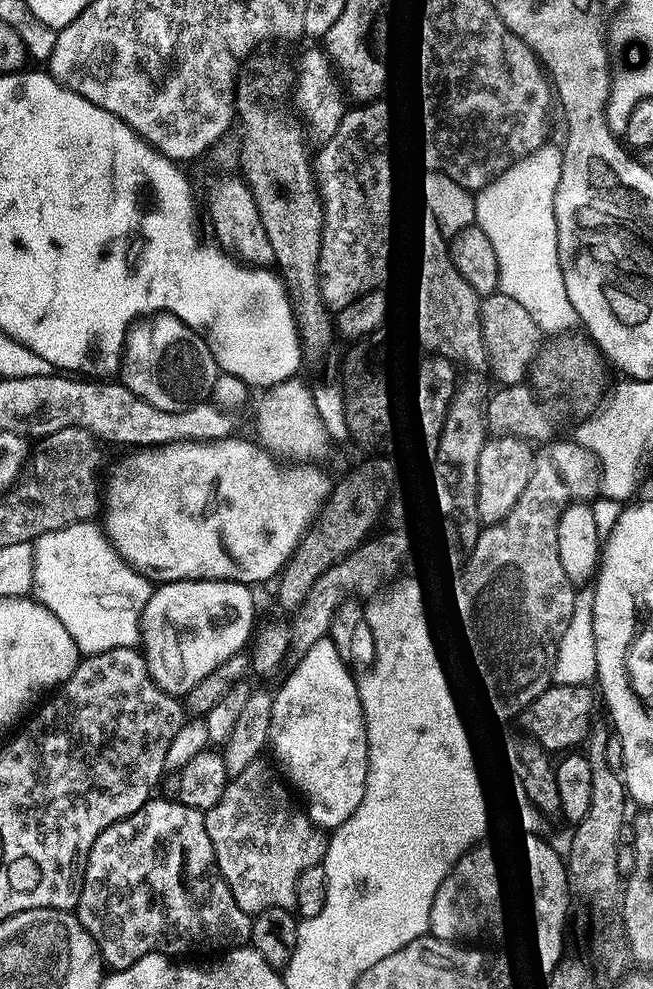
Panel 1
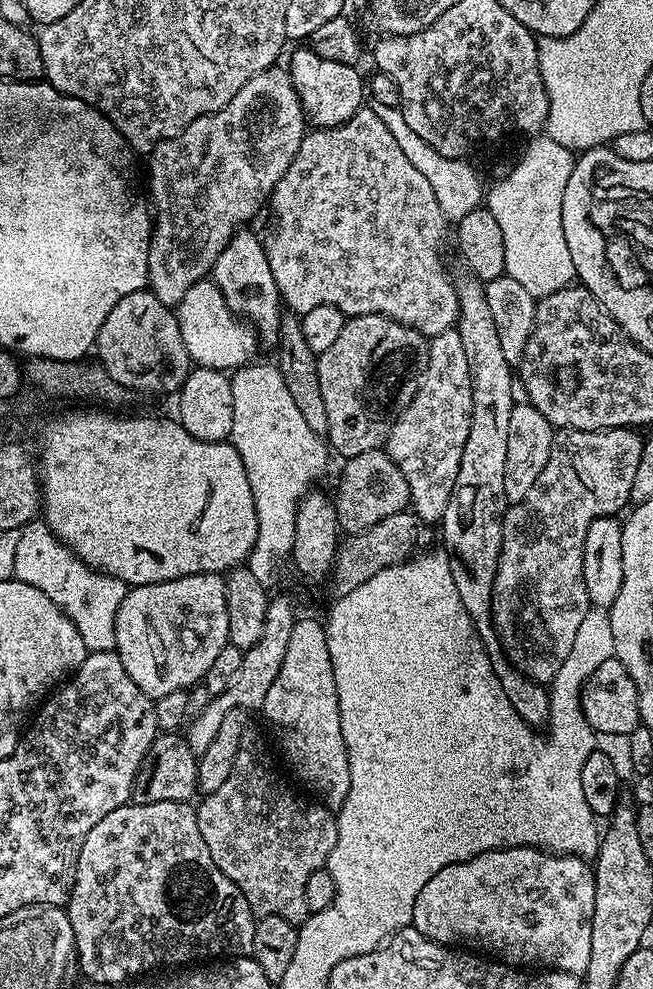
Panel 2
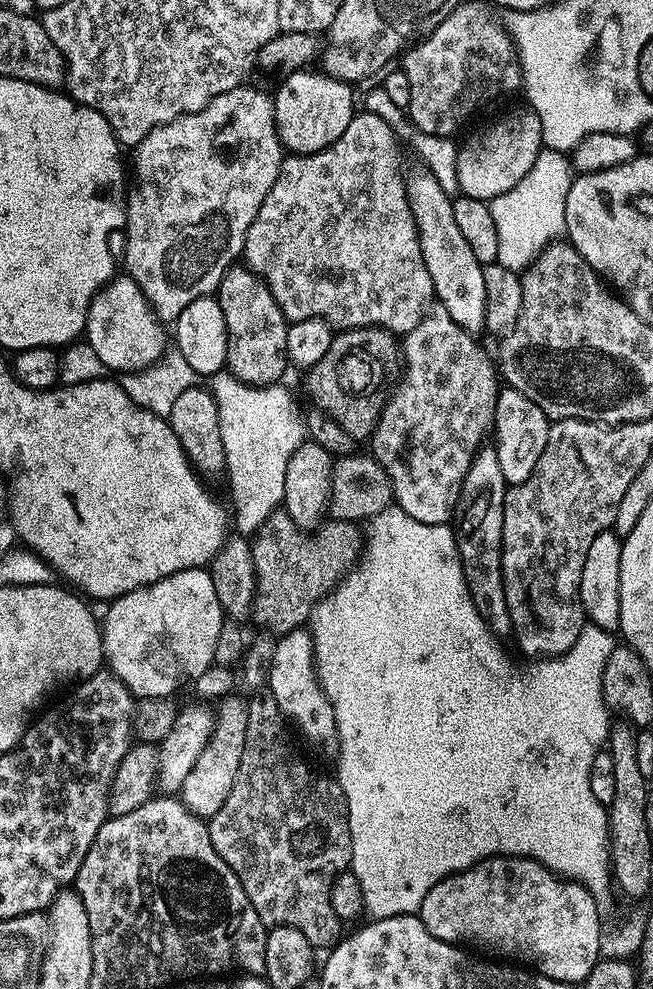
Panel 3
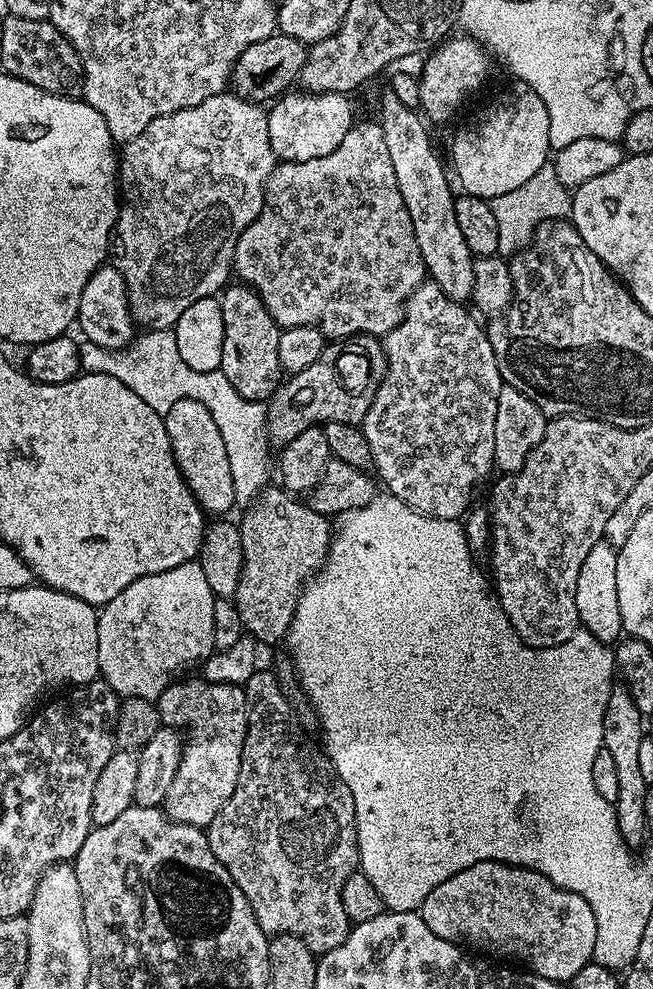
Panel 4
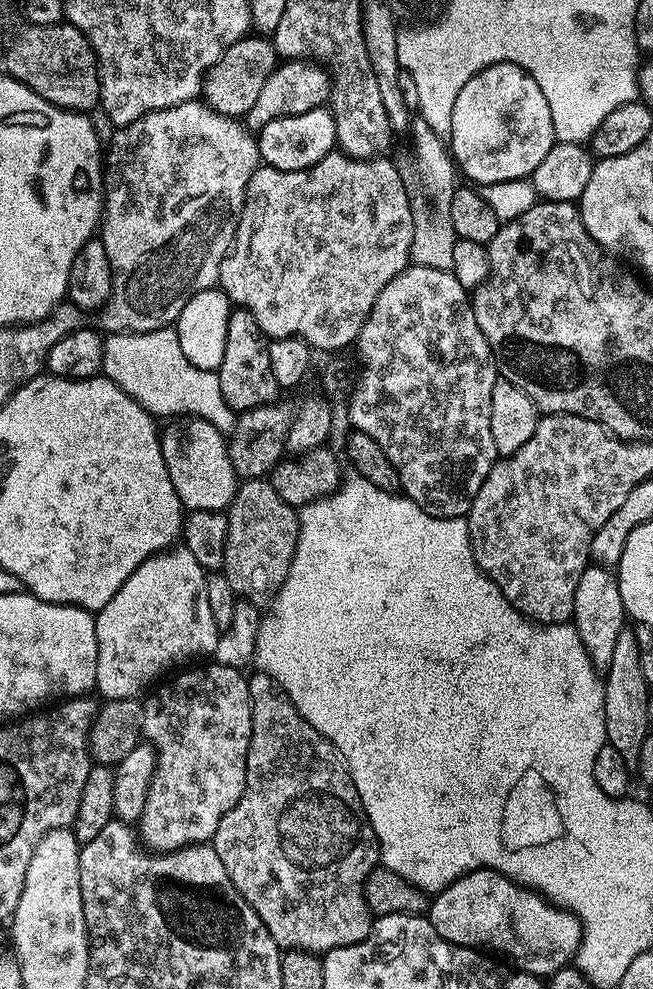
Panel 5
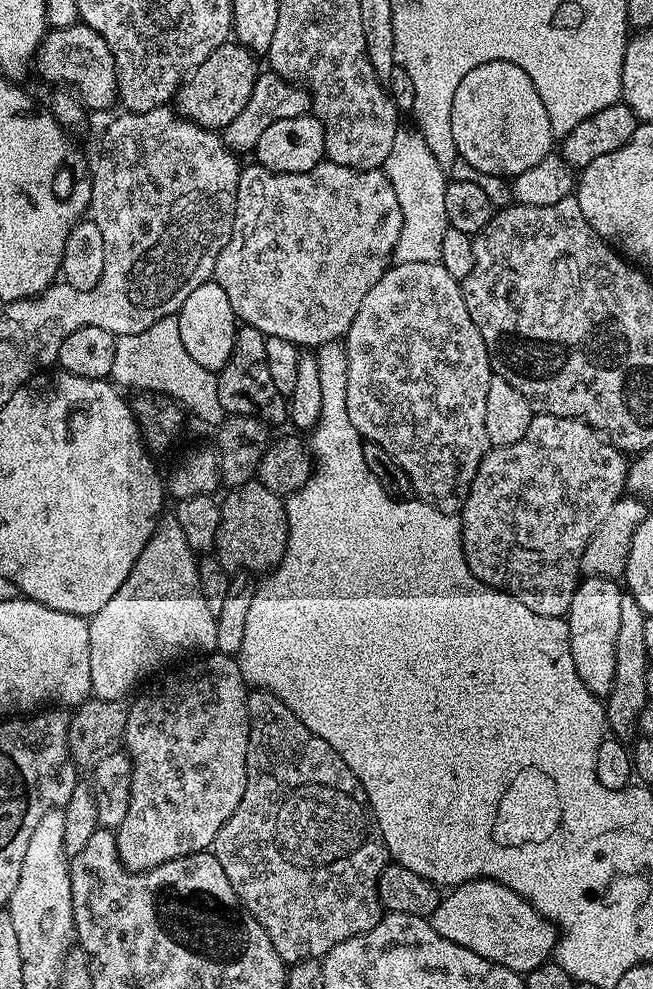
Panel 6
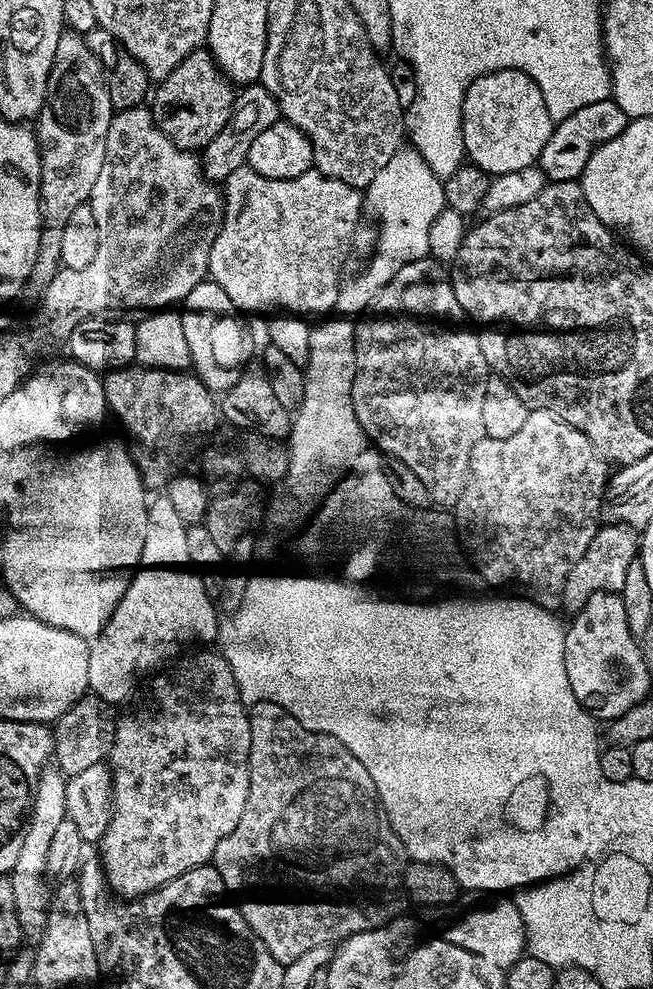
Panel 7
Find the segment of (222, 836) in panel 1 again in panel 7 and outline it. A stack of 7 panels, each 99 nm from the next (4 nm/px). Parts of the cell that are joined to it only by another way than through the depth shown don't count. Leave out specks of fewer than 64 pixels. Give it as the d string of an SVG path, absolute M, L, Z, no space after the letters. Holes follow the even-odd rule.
M274 702L251 705L248 721L250 794L238 826L218 842L214 867L222 874L225 889L234 894L252 933L279 964L286 965L319 944L392 923L406 903L406 853L382 806L370 770L338 738L306 730L302 722Z

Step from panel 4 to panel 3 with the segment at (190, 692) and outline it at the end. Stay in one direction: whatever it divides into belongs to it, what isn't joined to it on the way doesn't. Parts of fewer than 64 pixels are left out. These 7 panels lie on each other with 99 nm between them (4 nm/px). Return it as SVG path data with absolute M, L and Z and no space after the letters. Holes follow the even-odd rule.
M230 694L219 703L214 734L210 742L206 742L206 750L202 750L198 762L194 762L178 793L183 804L201 818L211 818L222 810L222 802L226 802L234 778L238 778L238 762L242 762L242 746L246 746L248 700L236 695Z

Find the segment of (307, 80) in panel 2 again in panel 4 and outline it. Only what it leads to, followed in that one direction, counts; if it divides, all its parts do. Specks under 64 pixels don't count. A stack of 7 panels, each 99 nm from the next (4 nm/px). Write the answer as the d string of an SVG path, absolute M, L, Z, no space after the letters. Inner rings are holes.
M296 90L293 96L290 95L281 95L267 109L270 146L274 150L277 161L306 162L310 158L322 158L322 154L330 154L334 150L338 150L342 138L346 138L346 134L352 129L354 123L352 104L348 101L351 99L342 92L310 92L305 94L303 91Z

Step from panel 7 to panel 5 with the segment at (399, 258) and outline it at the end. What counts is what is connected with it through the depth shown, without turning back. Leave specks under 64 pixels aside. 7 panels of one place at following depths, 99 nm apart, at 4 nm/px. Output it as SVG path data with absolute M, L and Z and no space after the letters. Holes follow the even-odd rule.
M416 118L410 124L412 152L416 155L416 168L420 171L420 184L432 203L432 209L424 208L415 213L414 242L412 243L412 264L437 268L439 264L449 269L453 263L454 246L457 242L456 231L450 222L450 198L454 198L458 187L458 169L453 161L449 145L426 122Z

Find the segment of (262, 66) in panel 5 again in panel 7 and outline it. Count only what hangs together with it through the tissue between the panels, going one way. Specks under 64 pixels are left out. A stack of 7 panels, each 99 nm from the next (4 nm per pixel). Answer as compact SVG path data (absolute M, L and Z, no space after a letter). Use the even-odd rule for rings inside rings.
M207 47L195 48L164 80L155 85L154 95L150 100L150 111L156 117L156 124L171 140L185 150L203 150L214 137L226 126L226 122L232 116L232 110L236 103L237 93L233 85L222 75L216 66L216 59L212 57Z

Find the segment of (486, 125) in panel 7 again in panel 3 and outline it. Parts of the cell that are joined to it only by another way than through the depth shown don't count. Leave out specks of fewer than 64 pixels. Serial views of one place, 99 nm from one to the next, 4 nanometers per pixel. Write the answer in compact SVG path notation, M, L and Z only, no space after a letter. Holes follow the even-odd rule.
M508 120L505 124L498 125L496 132L488 132L484 137L474 137L468 145L463 145L457 154L459 191L470 198L487 201L506 194L526 178L543 148L544 139L539 127L532 126L529 132L520 132L520 124L516 120Z

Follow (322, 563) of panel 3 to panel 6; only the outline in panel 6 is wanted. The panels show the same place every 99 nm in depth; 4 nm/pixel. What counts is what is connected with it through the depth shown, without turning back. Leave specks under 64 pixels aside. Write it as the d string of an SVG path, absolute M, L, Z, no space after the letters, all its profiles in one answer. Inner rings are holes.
M253 478L231 489L220 505L220 521L214 555L230 574L248 572L267 574L282 562L288 549L288 519L284 500L275 496Z

